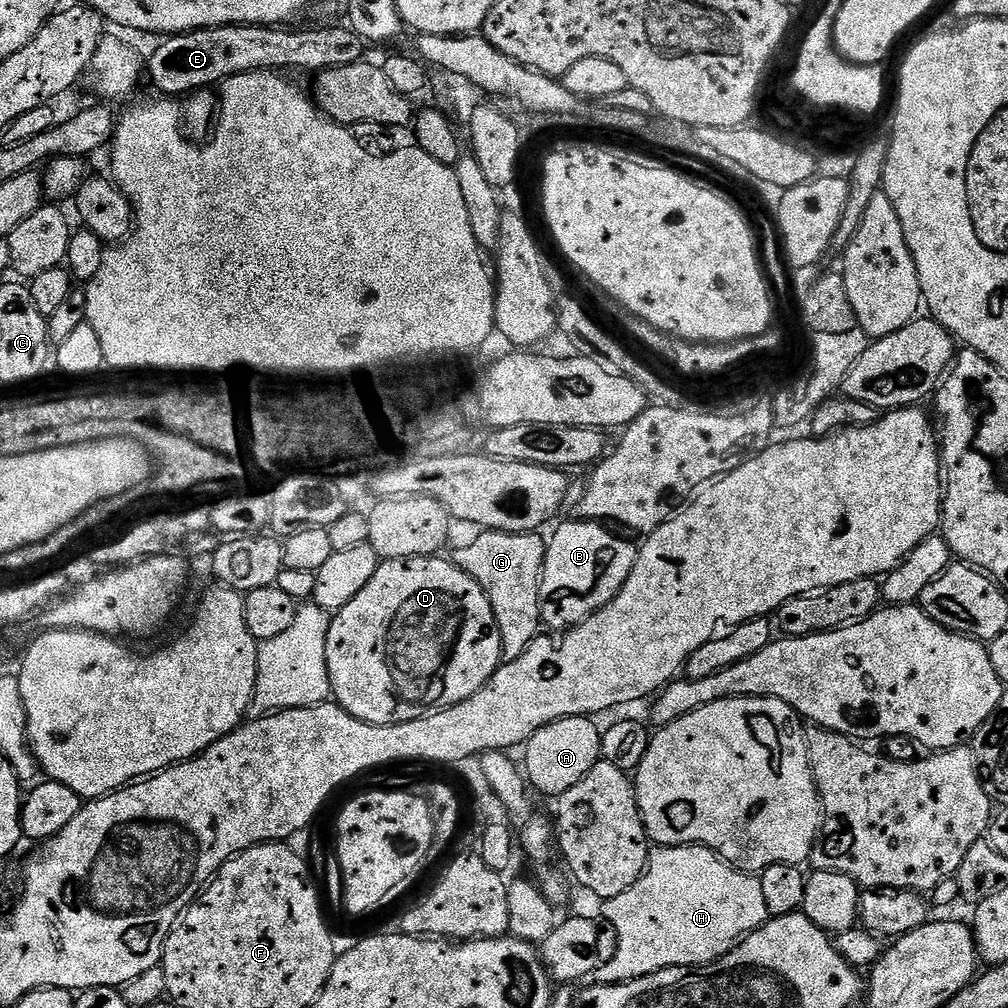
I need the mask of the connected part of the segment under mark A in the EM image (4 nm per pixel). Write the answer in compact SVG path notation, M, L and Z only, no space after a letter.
M571 716L555 720L545 728L539 728L527 744L523 745L524 760L522 768L526 779L533 789L536 788L544 796L559 798L570 786L578 786L595 764L600 763L601 729L596 729L595 719L586 716Z

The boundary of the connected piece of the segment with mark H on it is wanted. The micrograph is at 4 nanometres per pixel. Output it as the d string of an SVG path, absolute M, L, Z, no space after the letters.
M702 844L653 847L648 854L648 867L640 875L638 882L634 882L634 886L630 886L630 890L603 901L602 907L604 907L604 916L608 919L609 926L616 931L616 953L613 954L612 960L605 959L600 967L596 969L594 980L597 984L624 984L628 980L637 980L643 976L654 974L658 970L666 970L667 968L697 968L700 964L709 964L718 958L722 958L751 932L763 928L770 919L766 910L766 898L762 894L762 882L759 875L743 872L741 868L732 867L721 856L717 856L716 853L711 852Z

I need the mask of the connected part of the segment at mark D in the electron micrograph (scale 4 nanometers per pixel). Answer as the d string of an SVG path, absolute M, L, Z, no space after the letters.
M440 554L411 556L405 560L381 562L374 578L370 578L370 582L366 582L366 587L352 601L346 602L346 606L342 606L340 612L332 616L332 625L329 628L329 636L326 638L325 652L331 695L334 697L335 703L339 704L341 708L345 708L354 718L378 726L421 720L429 712L439 712L442 708L449 708L466 698L470 698L470 694L474 694L479 688L484 687L485 682L500 667L502 663L502 638L498 630L498 622L494 618L494 610L490 606L482 586L478 586L478 582L474 582L474 578L470 578L470 574L466 574L457 564L453 564L451 559L444 557L443 560L442 557L443 555Z

